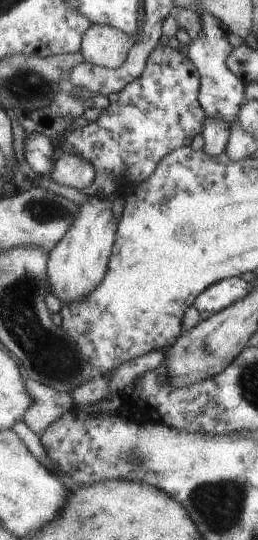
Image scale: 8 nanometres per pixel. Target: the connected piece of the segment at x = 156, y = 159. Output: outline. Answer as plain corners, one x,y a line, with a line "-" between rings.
158,45
155,48
155,51
150,55
150,58
147,62
147,67
141,77
138,77
133,83
126,85
122,91
119,93
112,93
108,96
109,106
104,110
102,116
98,121
88,122
86,127
74,130
70,129
68,133
61,139
60,142
57,142
57,147
60,147
62,152
65,153
74,153
74,155
82,155
84,159
88,159
90,163
97,168
98,173
113,173
117,178
120,179
121,183
132,183
134,186
142,184
142,181
146,182
146,179
150,178
150,175
154,174
154,171
157,171
158,165
162,162
162,159
166,158
166,155
172,153
172,151
177,151
185,146
192,146
192,141
196,135
204,132
205,122
206,122
206,111
202,106
199,96
201,95
201,72
198,70
198,67
195,67
188,57
188,52
186,51
177,51
172,49
173,47
163,47

